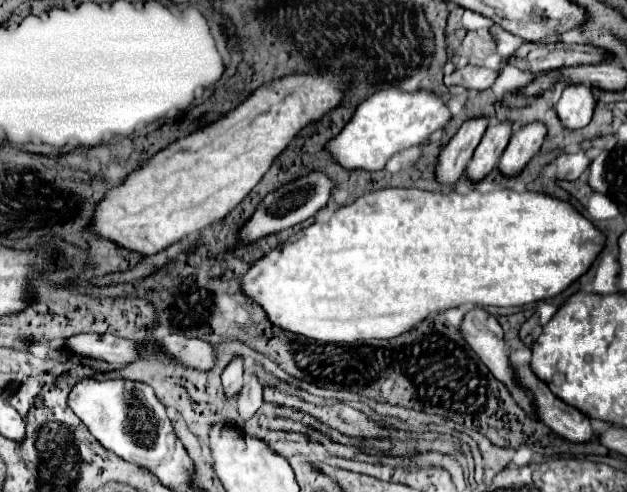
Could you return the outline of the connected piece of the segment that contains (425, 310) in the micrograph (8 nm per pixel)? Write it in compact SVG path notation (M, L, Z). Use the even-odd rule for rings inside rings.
M385 188L385 190L363 194L353 204L341 206L327 222L315 222L299 230L297 234L281 242L277 248L269 250L265 256L255 260L249 266L249 270L241 276L241 294L251 298L255 304L259 304L273 326L297 336L311 338L315 342L353 344L359 340L361 342L391 340L395 336L401 336L403 332L409 332L415 324L419 324L419 320L425 320L435 312L445 312L447 308L525 306L537 300L553 298L589 270L591 262L601 252L603 244L605 244L605 236L587 218L583 218L571 204L563 200L555 200L545 194L537 194L537 192L519 194L515 190L493 190L485 194L479 190L471 190L467 194L459 194L459 192L427 192L417 188Z

